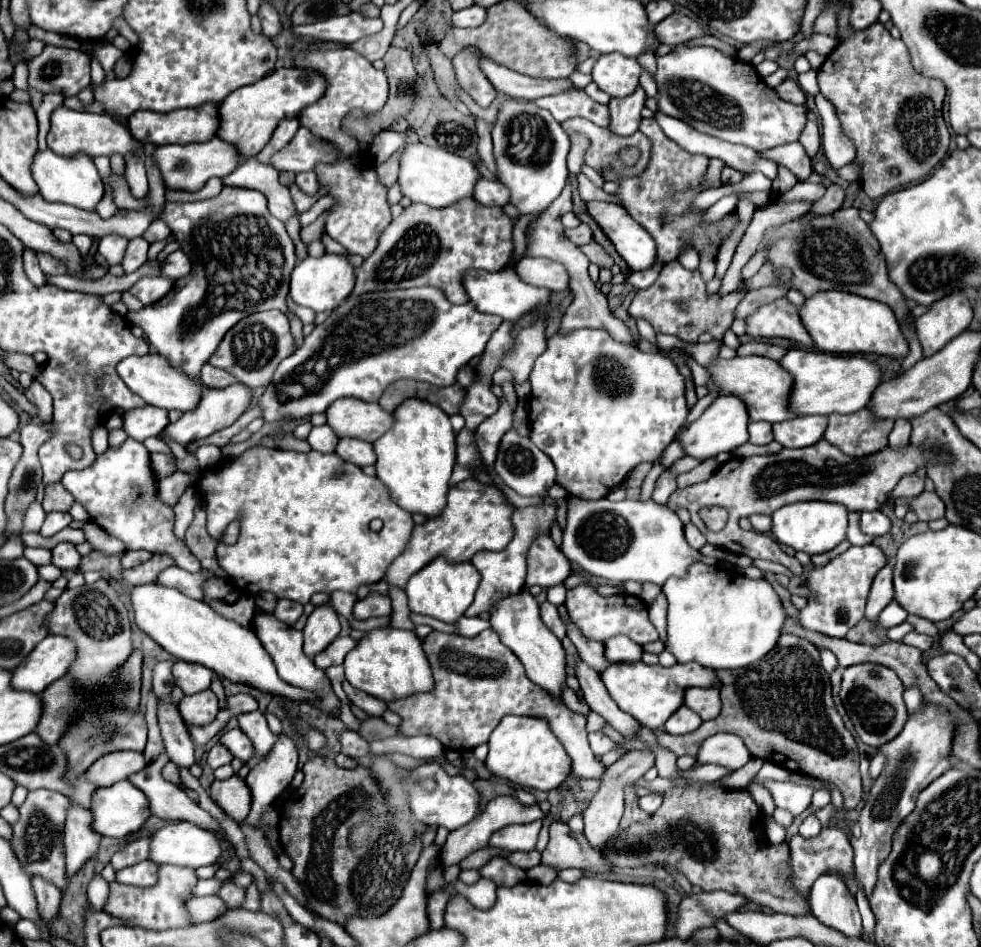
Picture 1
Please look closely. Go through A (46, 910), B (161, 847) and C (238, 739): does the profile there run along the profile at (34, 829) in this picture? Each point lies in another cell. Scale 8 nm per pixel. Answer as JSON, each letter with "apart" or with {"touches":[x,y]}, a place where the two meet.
{"A":{"touches":[47,881]},"B":"apart","C":"apart"}

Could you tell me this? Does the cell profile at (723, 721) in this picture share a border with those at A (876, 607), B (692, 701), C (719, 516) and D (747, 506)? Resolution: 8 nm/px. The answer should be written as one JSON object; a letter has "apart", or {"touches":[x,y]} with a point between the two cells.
{"A":"apart","B":{"touches":[720,709]},"C":"apart","D":"apart"}

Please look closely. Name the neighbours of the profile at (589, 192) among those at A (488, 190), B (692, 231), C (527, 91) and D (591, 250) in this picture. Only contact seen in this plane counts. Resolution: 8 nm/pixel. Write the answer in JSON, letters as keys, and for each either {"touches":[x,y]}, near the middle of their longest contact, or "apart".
{"A":"apart","B":{"touches":[618,198]},"C":"apart","D":"apart"}

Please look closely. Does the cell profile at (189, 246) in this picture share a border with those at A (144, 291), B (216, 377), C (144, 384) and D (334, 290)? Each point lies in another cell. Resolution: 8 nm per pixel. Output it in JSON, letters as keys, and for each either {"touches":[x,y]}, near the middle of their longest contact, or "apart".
{"A":{"touches":[161,298]},"B":{"touches":[201,368]},"C":{"touches":[175,365]},"D":{"touches":[290,276]}}

